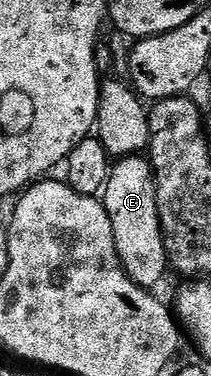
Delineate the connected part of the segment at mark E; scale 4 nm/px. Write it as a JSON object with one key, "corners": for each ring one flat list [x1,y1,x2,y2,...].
{"corners":[[148,156,120,158,109,170,109,182,105,184,103,204,111,219,111,231,115,235,115,251,125,268,125,274,140,289,156,290,156,285,170,272,167,248,156,203,157,180]]}

